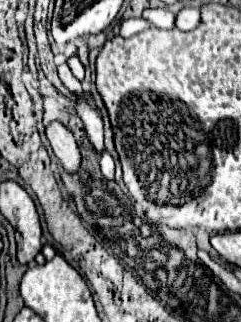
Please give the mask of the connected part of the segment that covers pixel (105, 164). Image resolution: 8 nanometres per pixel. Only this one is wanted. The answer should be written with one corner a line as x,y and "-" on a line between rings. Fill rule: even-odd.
106,150
100,152
100,168
108,180
114,180
114,158

